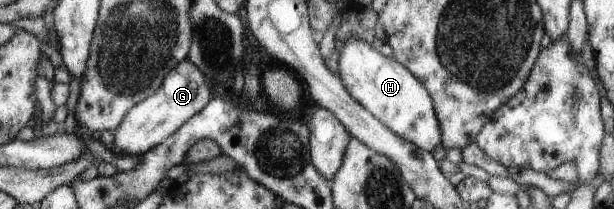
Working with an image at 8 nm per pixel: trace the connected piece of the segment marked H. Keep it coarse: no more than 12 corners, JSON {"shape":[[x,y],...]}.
{"shape":[[356,38],[340,78],[384,126],[433,151],[443,129],[427,87]]}

